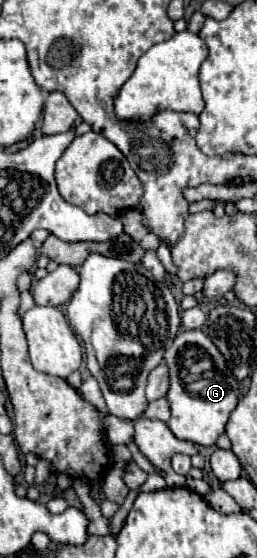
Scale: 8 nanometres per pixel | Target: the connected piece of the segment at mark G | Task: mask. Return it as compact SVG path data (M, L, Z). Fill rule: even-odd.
M185 330L177 334L173 344L165 350L165 362L169 366L171 388L167 400L171 404L169 430L179 440L189 440L199 446L213 446L217 438L225 432L229 414L241 400L239 382L229 370L223 354L211 342L203 330Z

